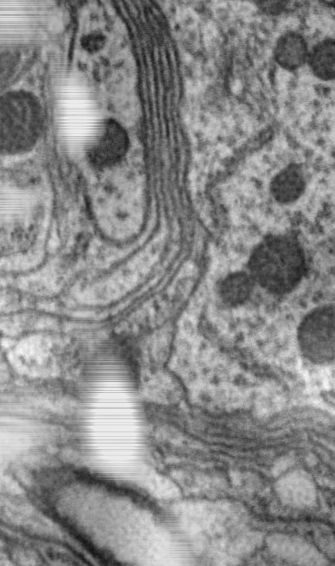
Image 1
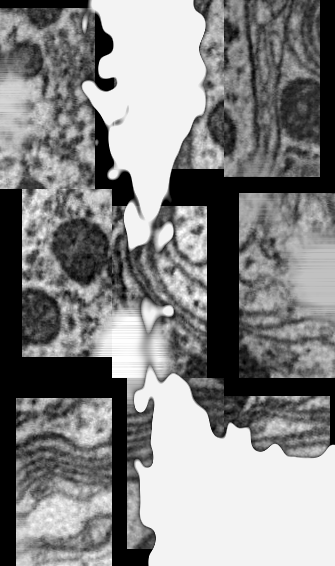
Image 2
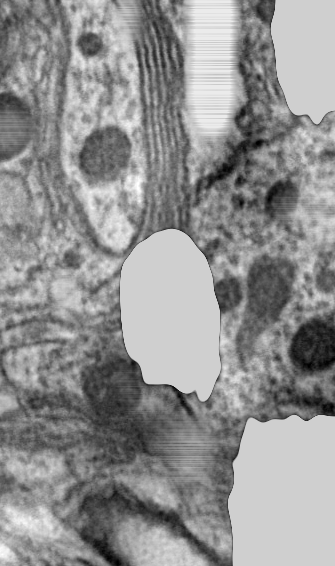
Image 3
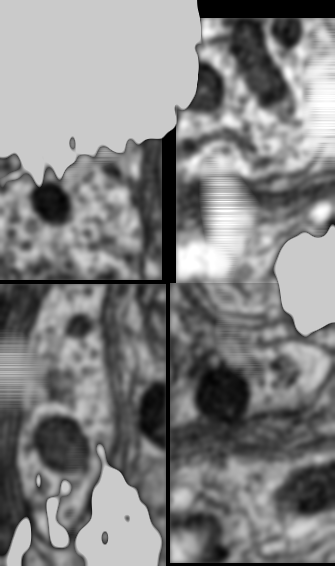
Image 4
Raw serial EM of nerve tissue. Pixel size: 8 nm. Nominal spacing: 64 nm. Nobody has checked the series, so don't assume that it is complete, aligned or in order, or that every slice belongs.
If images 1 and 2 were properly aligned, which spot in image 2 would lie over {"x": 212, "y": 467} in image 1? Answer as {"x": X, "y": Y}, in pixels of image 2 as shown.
{"x": 137, "y": 449}

